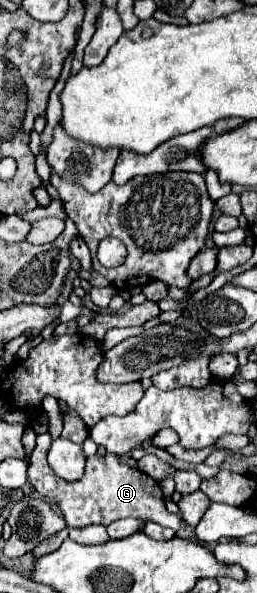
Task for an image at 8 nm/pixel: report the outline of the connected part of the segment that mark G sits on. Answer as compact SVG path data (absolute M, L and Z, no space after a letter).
M49 433L39 435L37 445L31 453L31 465L27 469L27 477L39 495L43 495L49 501L53 501L55 505L59 505L63 519L67 521L69 527L85 527L91 523L99 523L99 525L107 527L109 523L113 523L117 519L135 517L145 523L155 521L163 527L171 527L175 532L180 528L182 518L165 509L161 485L155 479L151 479L149 475L145 475L143 471L123 465L117 455L105 455L105 457L93 455L87 459L85 475L79 481L69 483L69 481L63 481L61 477L57 477L49 469L47 455L45 455L49 445L51 445L51 435Z

